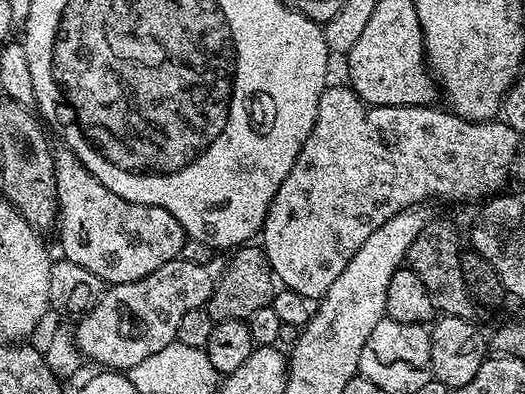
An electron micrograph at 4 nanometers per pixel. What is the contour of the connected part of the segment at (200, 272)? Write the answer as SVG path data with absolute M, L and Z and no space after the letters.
M179 258L136 282L109 285L97 306L77 321L74 343L87 361L95 360L106 370L128 370L136 362L144 362L144 358L177 341L180 318L188 310L206 307L223 267L218 258L203 264Z

